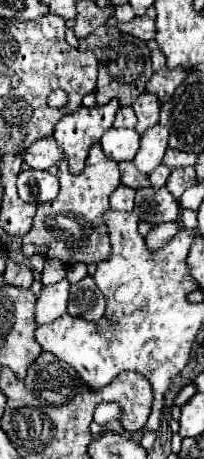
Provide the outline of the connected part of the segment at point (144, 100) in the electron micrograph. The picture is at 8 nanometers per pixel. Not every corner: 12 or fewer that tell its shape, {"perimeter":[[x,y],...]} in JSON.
{"perimeter":[[152,93],[140,95],[132,109],[142,135],[158,123],[160,103]]}

